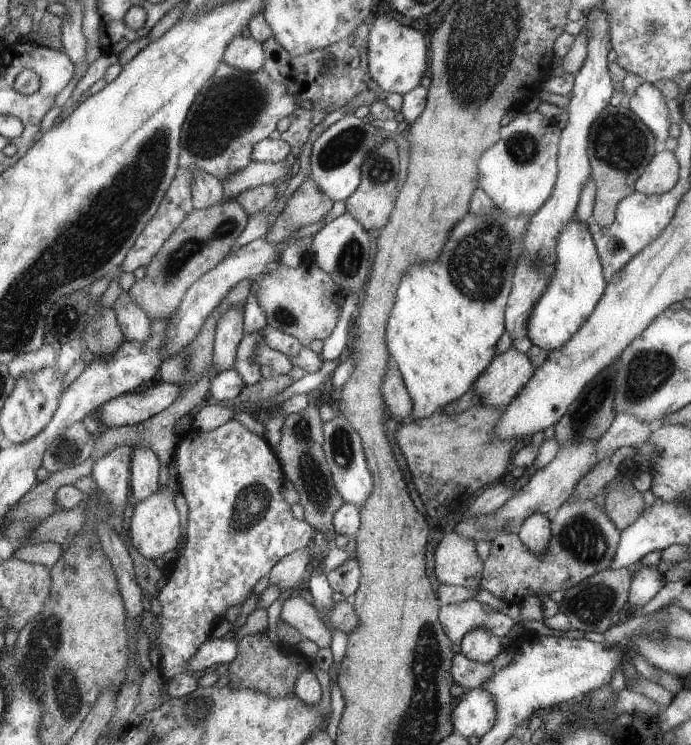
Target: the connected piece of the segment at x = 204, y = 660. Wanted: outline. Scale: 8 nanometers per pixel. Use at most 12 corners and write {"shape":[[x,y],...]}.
{"shape":[[231,637],[212,639],[188,662],[190,674],[232,663],[238,646]]}

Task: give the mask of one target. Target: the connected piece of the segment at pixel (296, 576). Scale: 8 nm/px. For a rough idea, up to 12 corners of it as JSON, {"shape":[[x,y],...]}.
{"shape":[[313,545],[282,558],[268,574],[269,585],[294,589],[313,563]]}

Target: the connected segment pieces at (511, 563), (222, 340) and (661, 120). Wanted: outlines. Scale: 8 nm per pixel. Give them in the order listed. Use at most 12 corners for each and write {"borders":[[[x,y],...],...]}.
{"borders":[[[594,498],[550,516],[550,546],[490,542],[479,589],[508,605],[609,569],[622,530]],[[244,306],[218,320],[213,349],[217,374],[234,366],[243,338]],[[641,84],[630,107],[648,126],[658,147],[671,121],[662,92]]]}

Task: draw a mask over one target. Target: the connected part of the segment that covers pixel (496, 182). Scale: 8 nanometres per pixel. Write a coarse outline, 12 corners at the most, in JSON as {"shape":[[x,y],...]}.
{"shape":[[519,111],[480,161],[502,218],[534,215],[557,185],[555,118]]}

